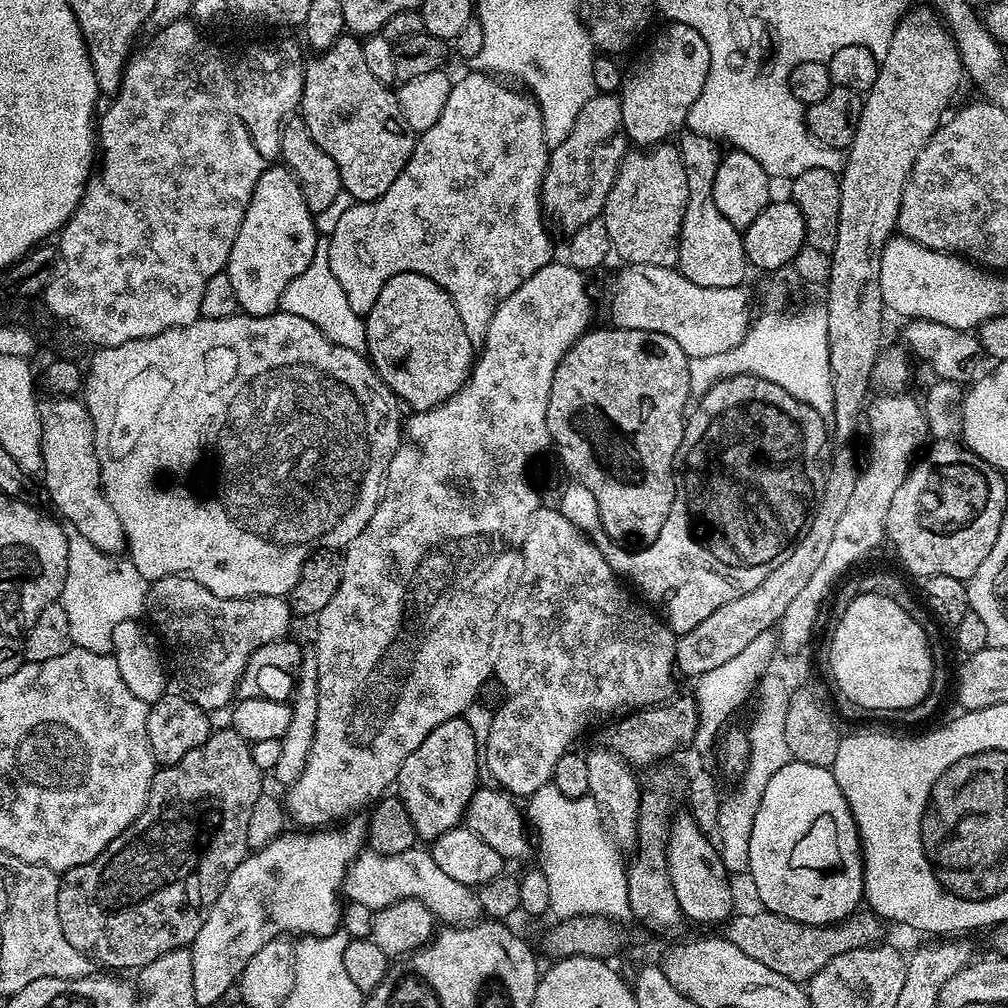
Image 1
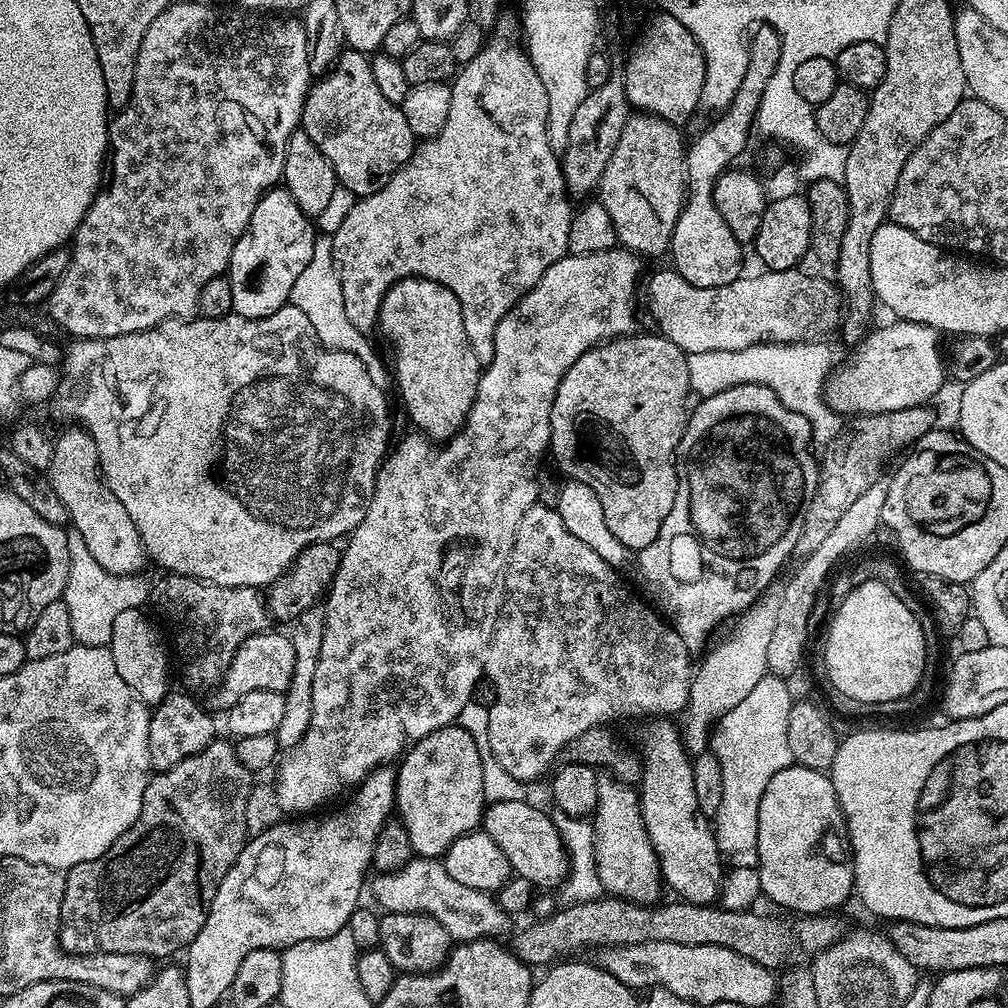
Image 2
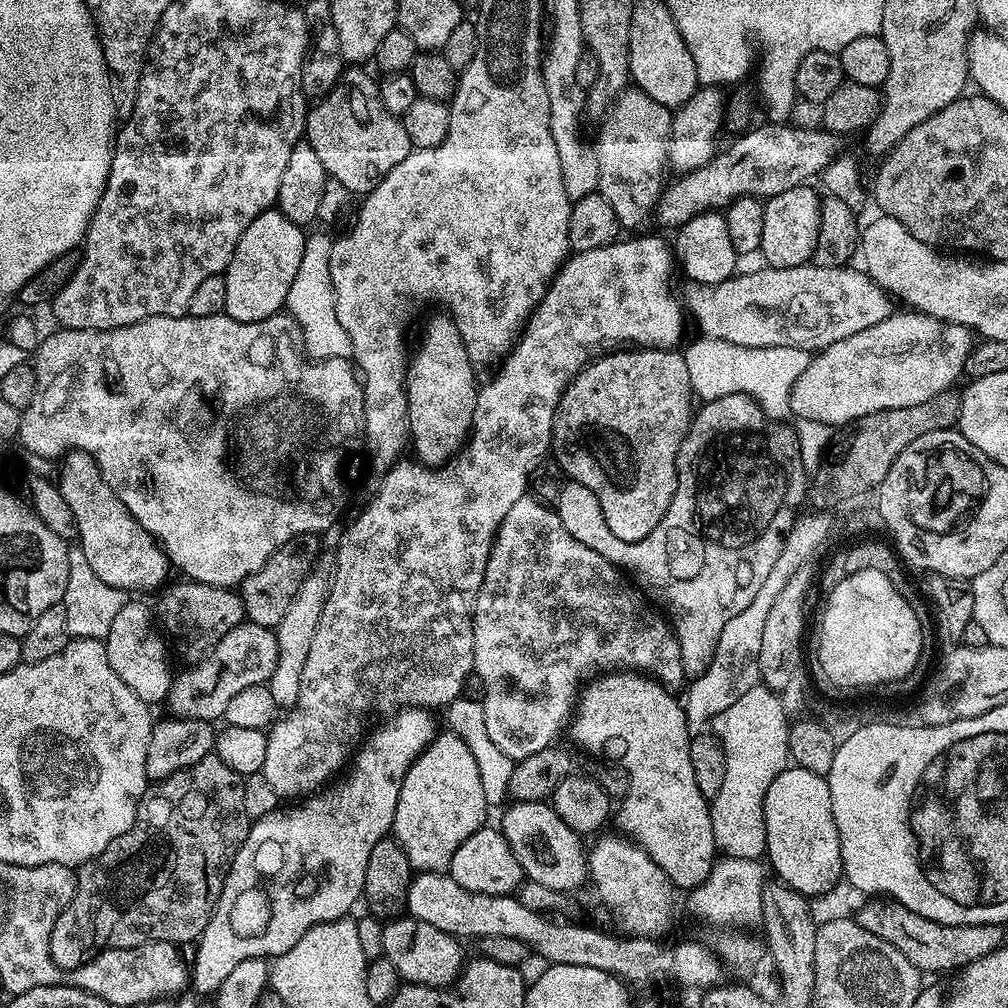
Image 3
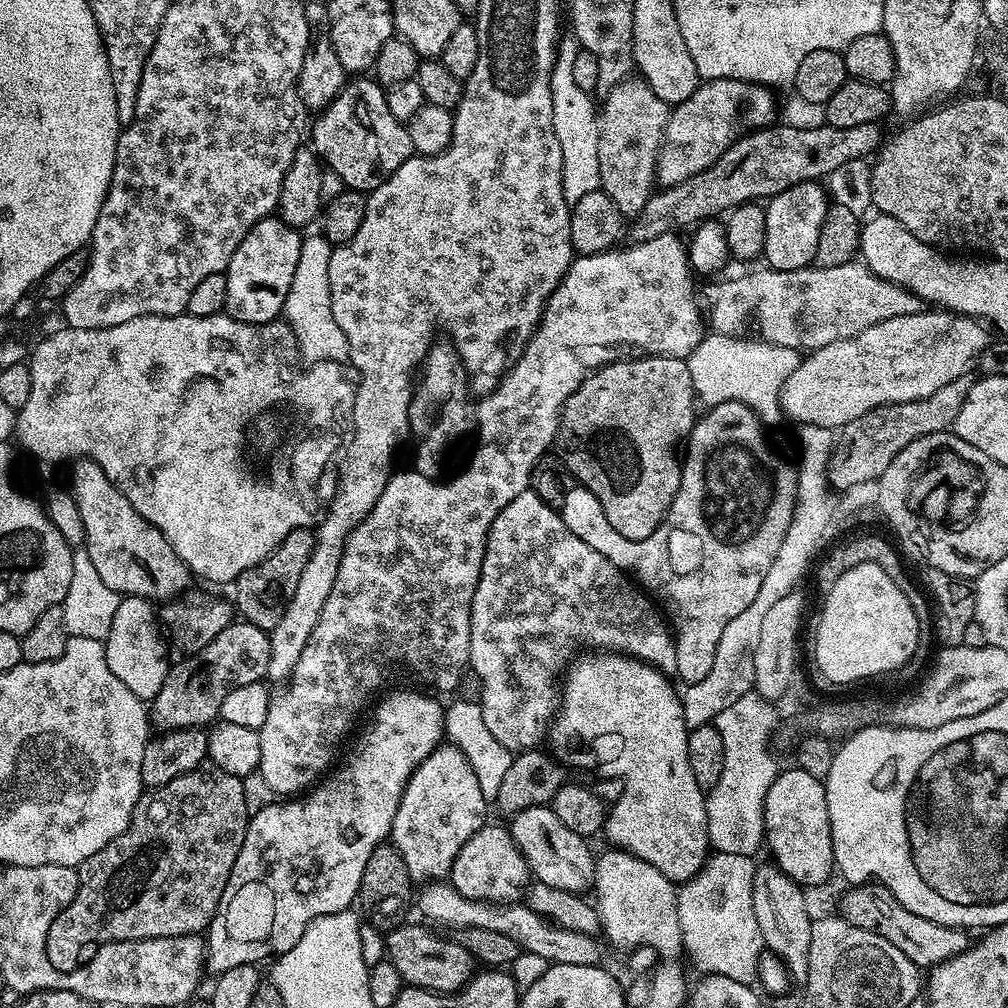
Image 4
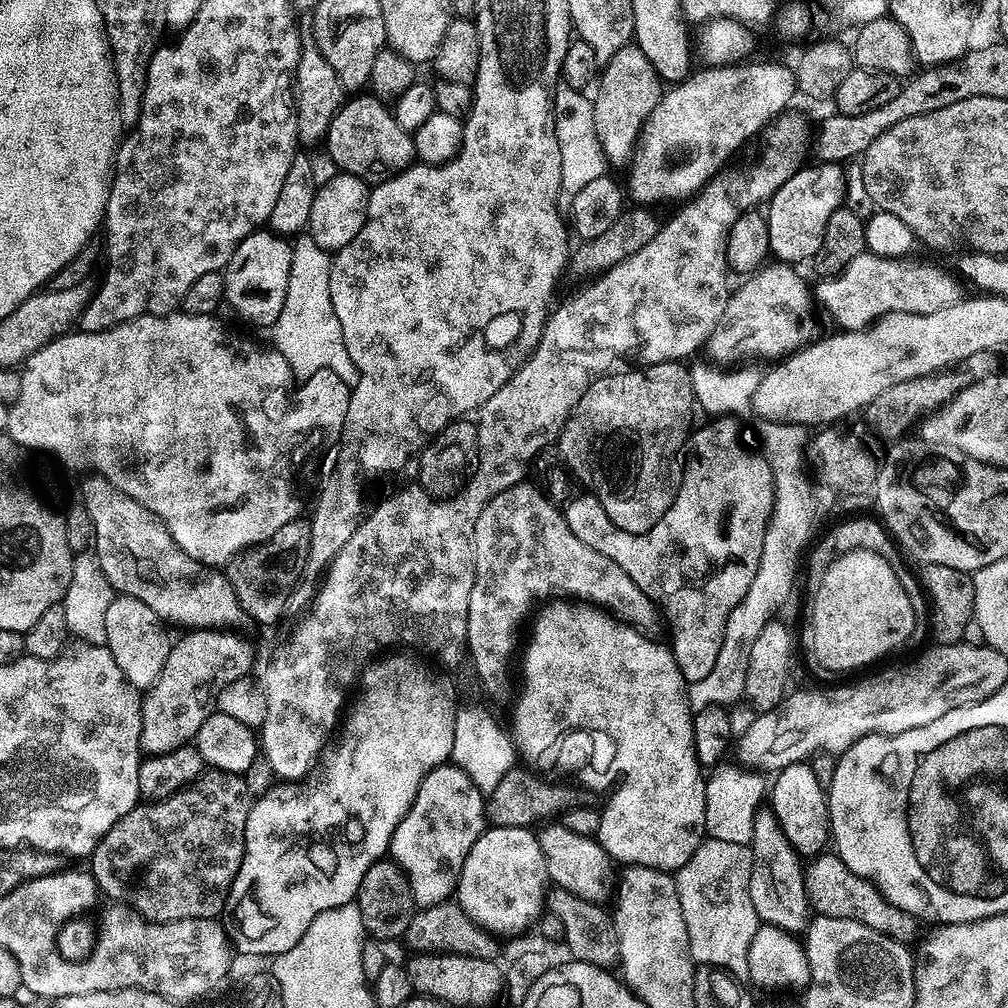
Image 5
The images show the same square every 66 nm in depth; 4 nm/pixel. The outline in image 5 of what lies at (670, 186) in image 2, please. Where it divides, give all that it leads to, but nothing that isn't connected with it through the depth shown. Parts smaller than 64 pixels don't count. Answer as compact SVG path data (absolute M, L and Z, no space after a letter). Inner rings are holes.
M633 42L607 61L598 77L599 88L600 93L594 96L592 105L594 130L598 130L598 142L602 142L604 159L609 165L627 165L636 156L644 125L654 114L660 101L660 75L652 68L639 46Z

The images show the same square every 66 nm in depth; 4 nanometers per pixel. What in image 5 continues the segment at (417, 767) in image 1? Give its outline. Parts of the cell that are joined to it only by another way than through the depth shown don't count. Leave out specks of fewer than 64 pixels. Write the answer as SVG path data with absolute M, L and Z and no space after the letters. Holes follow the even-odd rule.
M452 762L430 769L422 778L410 810L394 830L390 849L391 859L408 878L417 905L442 904L455 893L466 854L470 854L470 846L485 827L486 796L471 778Z

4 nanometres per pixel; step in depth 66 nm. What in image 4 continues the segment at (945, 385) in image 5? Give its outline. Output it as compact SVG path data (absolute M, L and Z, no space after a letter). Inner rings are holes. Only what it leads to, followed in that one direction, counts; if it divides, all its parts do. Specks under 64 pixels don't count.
M965 374L954 378L942 390L934 390L928 398L911 400L910 402L898 402L897 404L884 404L881 408L870 410L862 414L855 424L851 425L849 436L842 435L832 450L827 464L831 471L831 481L837 490L842 487L851 487L856 481L868 479L875 476L878 480L894 462L894 458L910 442L922 438L926 434L938 434L949 431L955 425L958 418L958 410L966 398L966 394L972 388L974 380L971 375Z

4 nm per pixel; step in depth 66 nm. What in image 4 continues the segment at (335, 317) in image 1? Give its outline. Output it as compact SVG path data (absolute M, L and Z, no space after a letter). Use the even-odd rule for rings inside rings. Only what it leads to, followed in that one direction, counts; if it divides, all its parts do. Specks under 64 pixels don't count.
M322 234L305 235L300 242L298 267L294 270L294 282L290 282L290 294L286 294L286 302L282 313L283 319L292 327L296 335L296 347L299 355L309 365L349 363L346 334L338 330L338 322L334 322L334 310L330 306L330 254L333 245Z

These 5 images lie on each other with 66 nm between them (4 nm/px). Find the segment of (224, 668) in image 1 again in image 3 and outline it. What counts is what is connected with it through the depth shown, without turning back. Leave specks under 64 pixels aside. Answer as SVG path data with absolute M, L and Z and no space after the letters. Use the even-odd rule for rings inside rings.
M169 583L159 593L159 595L161 594L160 601L157 602L156 608L154 604L154 612L158 617L159 627L167 633L170 640L170 635L172 635L173 641L171 640L171 643L174 645L175 655L177 652L182 659L196 662L211 652L212 647L223 636L230 634L230 630L234 630L238 625L245 623L246 615L239 591L232 588L210 586L209 584L183 583ZM174 643L176 643L176 648Z

